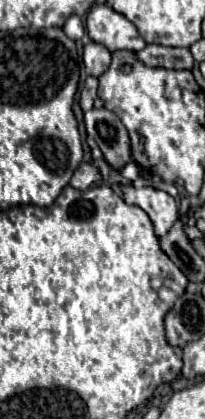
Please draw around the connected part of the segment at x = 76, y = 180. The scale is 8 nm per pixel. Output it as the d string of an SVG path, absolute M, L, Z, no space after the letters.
M81 162L81 166L73 172L73 178L71 178L71 186L77 188L77 190L87 190L95 180L99 180L99 172L97 168L93 168L91 164L85 164Z

